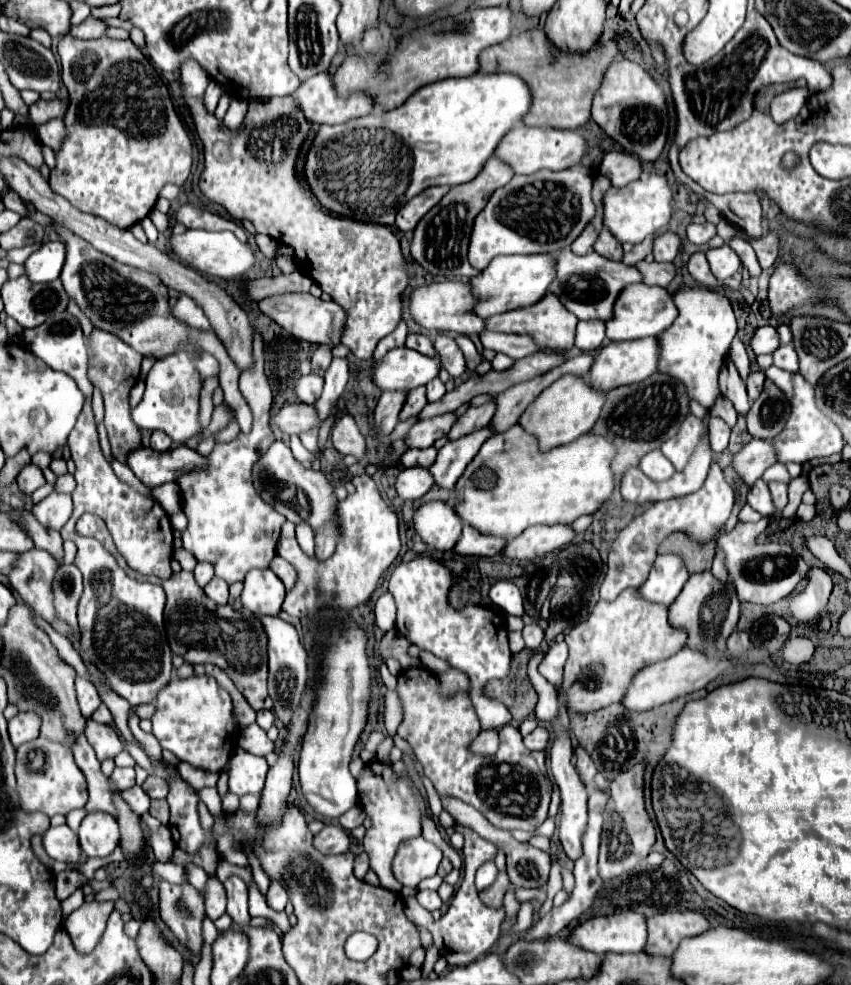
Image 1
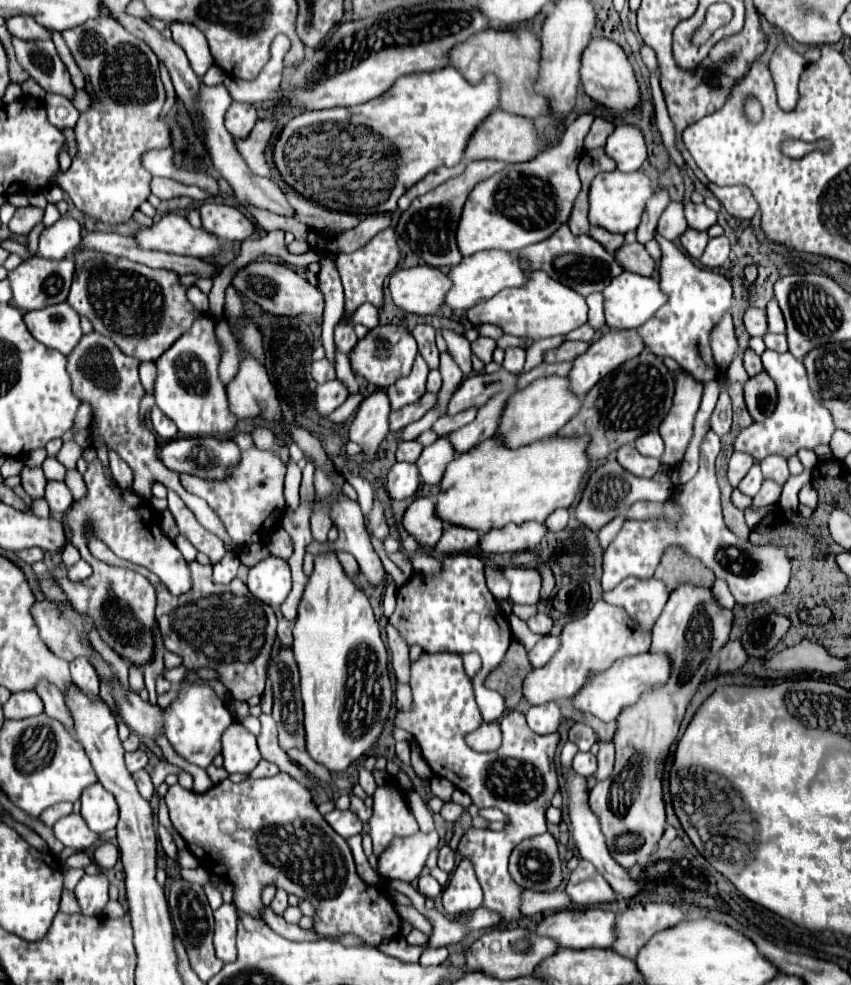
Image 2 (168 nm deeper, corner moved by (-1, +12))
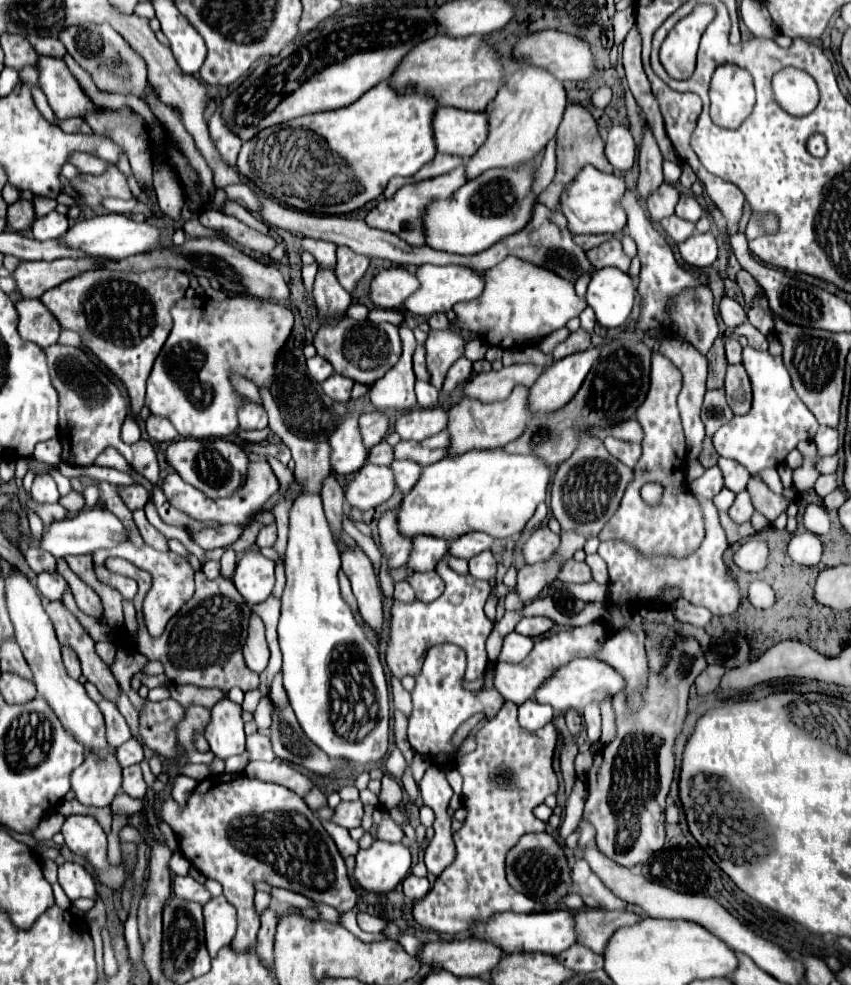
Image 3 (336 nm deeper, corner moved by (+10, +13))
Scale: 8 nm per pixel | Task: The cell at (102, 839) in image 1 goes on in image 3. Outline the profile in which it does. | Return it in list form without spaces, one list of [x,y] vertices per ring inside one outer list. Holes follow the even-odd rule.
[[[109,749],[105,757],[87,751],[85,761],[71,773],[71,787],[83,805],[111,805],[121,789],[121,765],[117,765],[115,751]]]

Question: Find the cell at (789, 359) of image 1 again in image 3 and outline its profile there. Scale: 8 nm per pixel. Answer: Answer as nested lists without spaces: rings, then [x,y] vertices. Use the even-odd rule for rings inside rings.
[[[741,323],[739,327],[733,329],[733,333],[735,335],[745,335],[749,339],[749,347],[759,349],[759,351],[767,351],[767,337],[761,331],[757,331],[751,323]]]

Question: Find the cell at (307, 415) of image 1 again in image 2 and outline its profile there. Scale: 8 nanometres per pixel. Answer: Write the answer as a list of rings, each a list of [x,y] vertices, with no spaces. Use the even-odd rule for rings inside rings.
[[[330,380],[330,382],[326,382],[326,384],[316,386],[312,404],[314,404],[314,410],[318,412],[318,416],[328,416],[328,414],[334,412],[346,398],[348,398],[346,386],[344,386],[342,382],[338,382],[338,380]]]

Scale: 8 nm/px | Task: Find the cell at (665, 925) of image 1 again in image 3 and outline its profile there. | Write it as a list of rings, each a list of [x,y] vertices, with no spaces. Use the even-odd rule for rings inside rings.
[[[581,909],[575,913],[577,943],[603,953],[609,937],[623,925],[633,925],[641,917],[633,911],[605,911],[605,909]]]

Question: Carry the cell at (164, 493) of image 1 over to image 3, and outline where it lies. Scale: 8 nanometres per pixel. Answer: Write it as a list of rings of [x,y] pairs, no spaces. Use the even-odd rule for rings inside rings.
[[[49,345],[43,349],[43,353],[47,357],[53,387],[59,393],[59,439],[63,445],[61,459],[69,465],[89,467],[105,447],[115,447],[139,475],[157,485],[159,465],[151,443],[141,439],[132,445],[123,443],[119,437],[121,423],[127,417],[127,399],[119,387],[111,383],[105,371],[97,367],[79,347]]]

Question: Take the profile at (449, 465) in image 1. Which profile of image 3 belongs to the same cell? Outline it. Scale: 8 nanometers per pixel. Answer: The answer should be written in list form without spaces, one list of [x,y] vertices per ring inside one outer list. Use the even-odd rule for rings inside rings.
[[[393,461],[389,467],[393,469],[393,479],[395,479],[397,491],[401,491],[403,495],[413,489],[413,485],[417,483],[417,479],[421,475],[421,467],[413,461]]]

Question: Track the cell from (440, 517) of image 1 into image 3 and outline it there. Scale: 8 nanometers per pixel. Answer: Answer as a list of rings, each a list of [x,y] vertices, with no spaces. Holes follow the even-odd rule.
[[[387,511],[379,519],[379,547],[387,559],[389,571],[399,569],[405,565],[409,551],[411,551],[411,539],[401,537],[397,531],[397,511]]]

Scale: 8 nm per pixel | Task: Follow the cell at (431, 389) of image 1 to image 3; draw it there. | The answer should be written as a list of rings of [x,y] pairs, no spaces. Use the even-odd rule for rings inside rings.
[[[425,381],[415,382],[415,394],[419,407],[433,407],[439,401],[439,391],[431,383],[425,383]]]

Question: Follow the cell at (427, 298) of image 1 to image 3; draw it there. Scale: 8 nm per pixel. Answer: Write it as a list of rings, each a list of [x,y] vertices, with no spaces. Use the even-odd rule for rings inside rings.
[[[391,267],[375,275],[375,279],[371,281],[369,297],[375,307],[401,309],[405,297],[417,291],[417,287],[419,283],[413,273],[403,267]]]

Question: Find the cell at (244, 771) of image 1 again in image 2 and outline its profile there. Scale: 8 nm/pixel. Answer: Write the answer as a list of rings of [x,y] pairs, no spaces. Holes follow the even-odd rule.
[[[234,722],[222,736],[222,756],[228,774],[250,774],[262,760],[256,736]]]

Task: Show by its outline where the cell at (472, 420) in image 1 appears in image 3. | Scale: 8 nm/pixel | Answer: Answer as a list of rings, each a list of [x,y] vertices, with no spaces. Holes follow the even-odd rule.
[[[415,407],[407,413],[403,413],[395,421],[395,431],[401,439],[411,441],[423,441],[425,437],[437,435],[447,425],[447,409],[445,407]]]

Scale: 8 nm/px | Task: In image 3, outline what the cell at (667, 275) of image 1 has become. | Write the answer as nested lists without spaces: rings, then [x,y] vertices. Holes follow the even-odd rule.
[[[615,237],[601,243],[599,247],[589,249],[585,255],[595,265],[595,269],[603,269],[605,265],[613,265],[613,267],[617,267],[621,271],[627,271],[629,263],[631,263],[631,259],[625,255],[625,251],[621,247],[621,241],[615,239]]]

